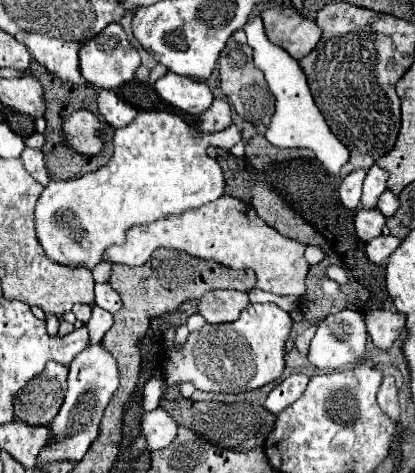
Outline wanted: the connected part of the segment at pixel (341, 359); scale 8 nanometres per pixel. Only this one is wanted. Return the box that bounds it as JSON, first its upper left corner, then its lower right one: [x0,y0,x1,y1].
[309,310,367,370]

